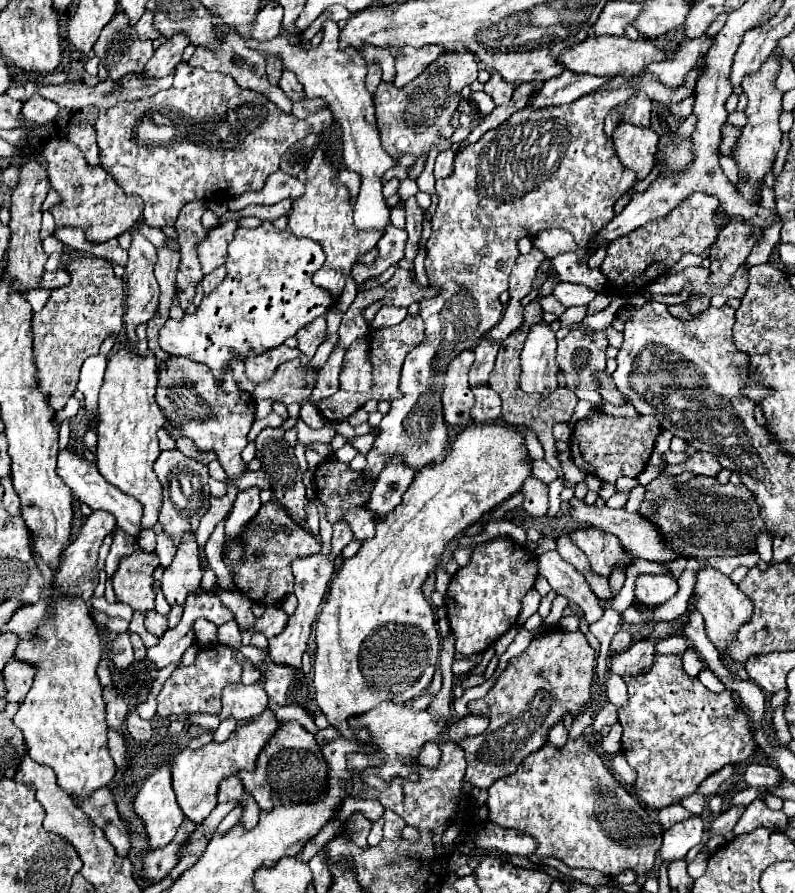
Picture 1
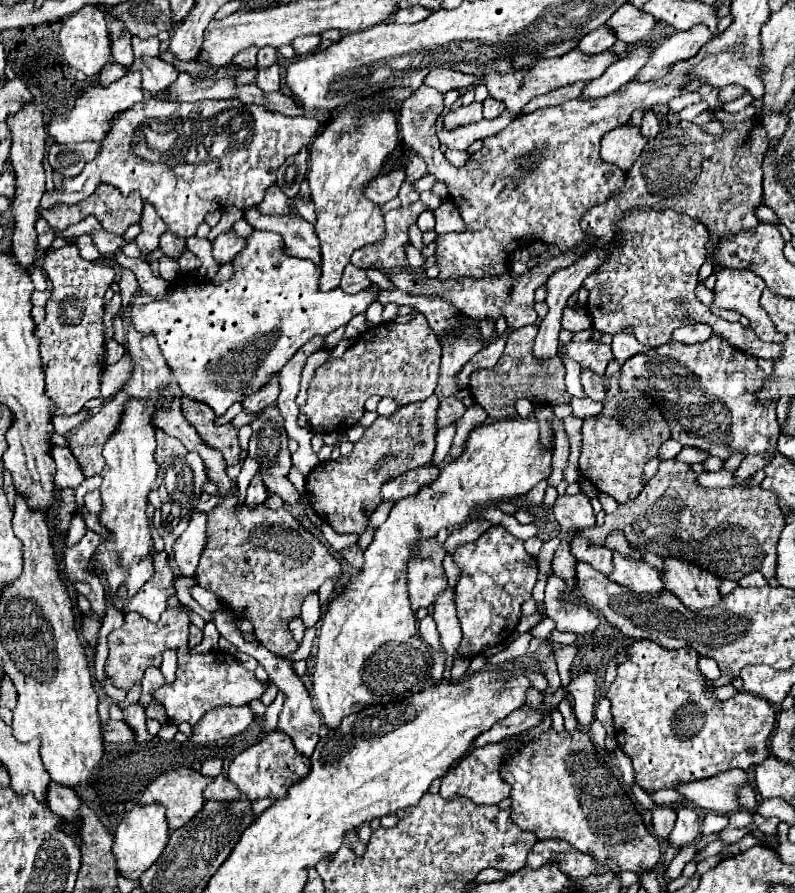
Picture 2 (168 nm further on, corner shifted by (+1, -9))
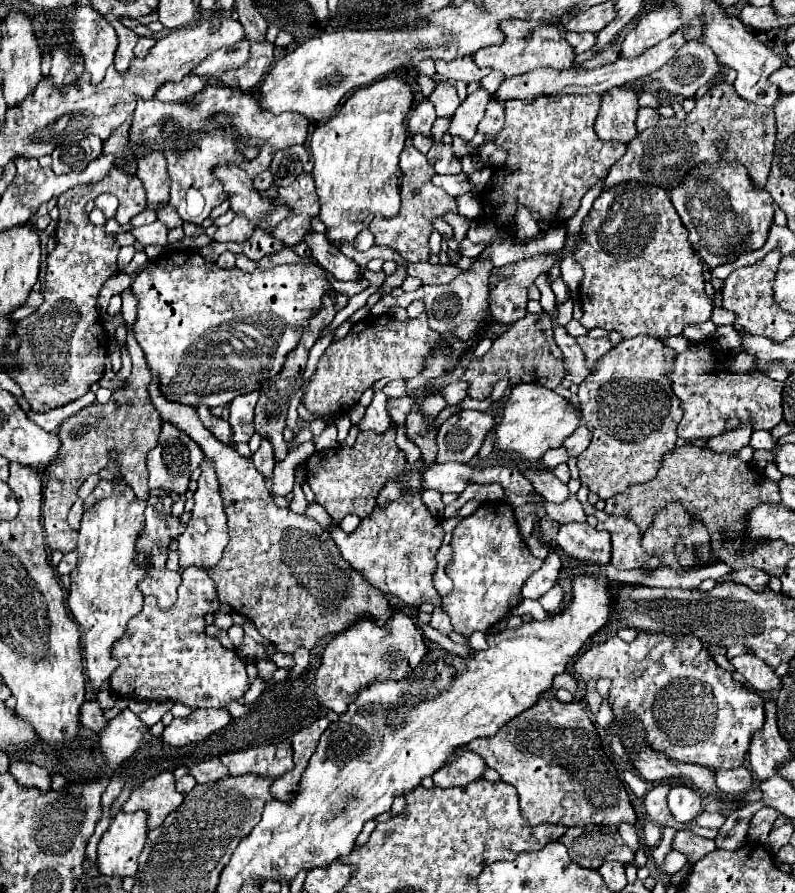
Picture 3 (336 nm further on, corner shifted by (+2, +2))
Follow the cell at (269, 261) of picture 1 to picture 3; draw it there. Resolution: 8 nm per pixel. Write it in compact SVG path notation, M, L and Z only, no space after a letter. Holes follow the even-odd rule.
M173 251L173 253L165 253L163 257L159 257L157 261L147 263L147 267L137 275L135 283L133 283L133 293L139 299L139 307L137 307L137 319L133 325L133 333L137 343L141 345L147 365L151 369L151 375L159 379L159 389L163 393L165 399L173 401L173 403L183 403L183 405L191 405L191 407L221 407L231 403L235 397L251 393L251 391L259 391L261 385L269 379L275 377L281 371L281 365L285 363L287 353L297 345L297 337L301 335L301 329L305 329L309 317L313 317L313 313L317 313L317 309L321 307L321 297L325 295L325 289L329 289L331 285L325 279L325 271L319 269L317 265L309 263L309 265L277 265L273 269L257 269L253 273L245 273L237 267L233 269L221 269L219 265L203 259L197 251Z

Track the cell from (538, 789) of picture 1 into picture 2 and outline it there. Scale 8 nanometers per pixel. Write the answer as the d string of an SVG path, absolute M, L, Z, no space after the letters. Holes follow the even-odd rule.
M552 728L542 732L506 760L502 778L512 786L512 822L524 832L532 832L538 840L566 840L576 850L596 860L598 874L610 872L606 866L608 860L614 860L620 870L630 872L652 870L660 862L660 842L646 830L630 796L622 790L606 762L596 754L586 732L556 734Z

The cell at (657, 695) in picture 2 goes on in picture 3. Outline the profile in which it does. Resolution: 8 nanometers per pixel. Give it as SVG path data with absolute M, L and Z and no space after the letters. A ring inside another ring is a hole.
M641 631L631 643L625 643L615 635L585 651L575 661L575 671L583 681L589 681L595 675L611 679L609 701L613 713L621 715L621 711L631 711L643 721L649 747L679 763L705 765L711 769L741 767L751 733L761 729L765 721L761 695L733 681L731 673L721 669L705 645L693 635L669 637L665 633ZM657 707L659 723L655 719Z

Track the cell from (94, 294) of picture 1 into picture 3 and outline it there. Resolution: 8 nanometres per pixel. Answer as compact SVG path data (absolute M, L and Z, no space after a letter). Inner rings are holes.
M111 169L103 181L78 185L58 197L61 215L55 233L57 245L47 255L43 303L35 313L17 323L15 335L21 339L19 349L15 353L5 353L5 367L15 371L11 377L23 389L23 397L35 413L45 413L79 399L101 379L105 369L109 337L95 305L103 283L117 273L117 255L121 247L115 243L113 233L105 233L105 227L93 227L85 211L85 205L101 193L113 193L118 197L115 219L119 225L129 223L147 206L142 182L137 177L125 177L119 169Z

